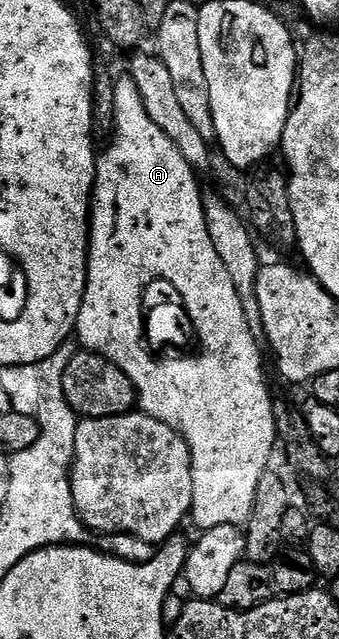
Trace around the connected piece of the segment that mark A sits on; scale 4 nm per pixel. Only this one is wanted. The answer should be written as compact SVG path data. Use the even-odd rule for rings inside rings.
M130 75L116 77L114 87L114 119L116 132L112 140L107 142L105 153L96 158L96 183L90 206L90 236L88 238L88 278L86 291L82 299L82 311L78 311L75 336L85 350L99 353L110 363L114 363L132 381L136 389L139 412L147 417L158 419L175 431L188 445L192 456L192 478L194 479L194 495L192 496L192 512L190 521L203 531L222 527L223 525L247 526L254 495L258 491L258 483L269 468L268 460L278 446L276 436L276 416L272 410L274 398L268 390L268 381L264 378L264 361L260 358L260 345L257 334L250 331L250 323L246 323L246 311L242 311L242 299L238 299L238 291L234 287L234 279L230 279L230 271L226 271L226 263L214 251L214 239L210 239L210 231L204 214L204 193L196 182L197 170L192 168L186 159L182 159L182 151L174 147L174 143L150 119L146 111L146 103L142 103L142 95L138 95L138 87Z

